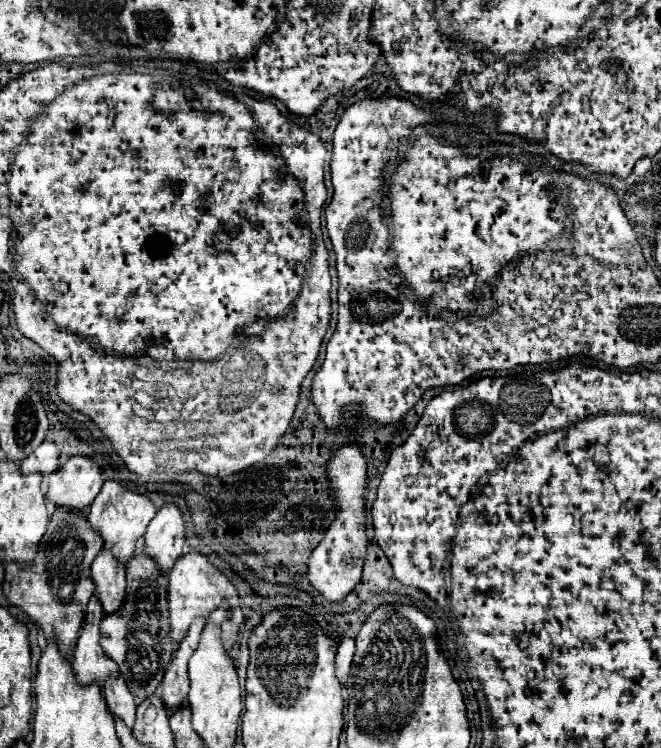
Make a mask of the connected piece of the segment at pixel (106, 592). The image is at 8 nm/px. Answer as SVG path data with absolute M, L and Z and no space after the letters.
M102 548L92 562L92 578L96 582L94 596L102 602L106 612L120 608L120 602L124 602L124 568L126 566L108 548Z

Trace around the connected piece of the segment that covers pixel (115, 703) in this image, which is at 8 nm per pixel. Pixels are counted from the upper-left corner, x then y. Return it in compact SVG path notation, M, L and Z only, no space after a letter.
M118 674L114 678L108 678L102 686L102 692L104 692L104 698L106 698L110 712L114 716L122 718L126 722L126 726L132 728L134 714L136 714L136 700L124 682L124 676Z

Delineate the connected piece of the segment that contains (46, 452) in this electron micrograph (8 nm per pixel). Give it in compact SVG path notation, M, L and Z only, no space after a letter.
M44 440L28 458L20 462L20 470L24 470L24 474L30 474L30 472L50 474L52 470L58 470L60 466L58 458L60 458L58 444L52 440Z

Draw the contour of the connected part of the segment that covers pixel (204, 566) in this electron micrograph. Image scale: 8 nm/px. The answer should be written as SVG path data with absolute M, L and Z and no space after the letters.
M190 550L188 554L180 556L176 560L176 566L172 568L170 580L168 580L168 610L170 610L172 640L178 644L184 638L184 634L188 632L188 626L192 624L192 620L196 616L208 618L208 614L222 602L230 602L232 618L228 618L222 624L222 642L224 642L226 650L230 650L234 646L238 630L242 630L242 624L244 624L244 614L240 608L240 598L238 598L236 588L226 578L226 574L220 572L218 568L214 568L214 564L208 560L208 556L200 554L198 550Z

